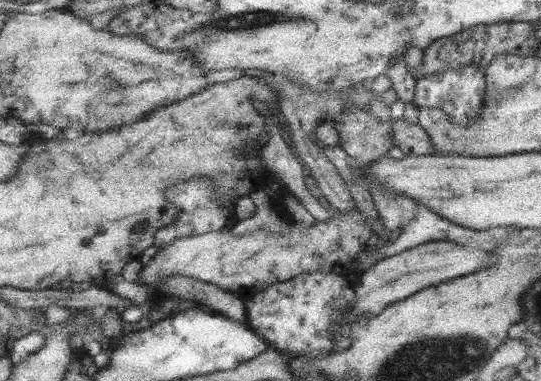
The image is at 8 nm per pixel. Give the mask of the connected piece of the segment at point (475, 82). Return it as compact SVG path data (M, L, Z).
M465 64L454 70L443 70L425 74L423 78L417 79L415 92L415 104L419 107L439 108L451 116L452 123L466 125L471 118L477 116L485 91L484 69L477 68L473 64Z

